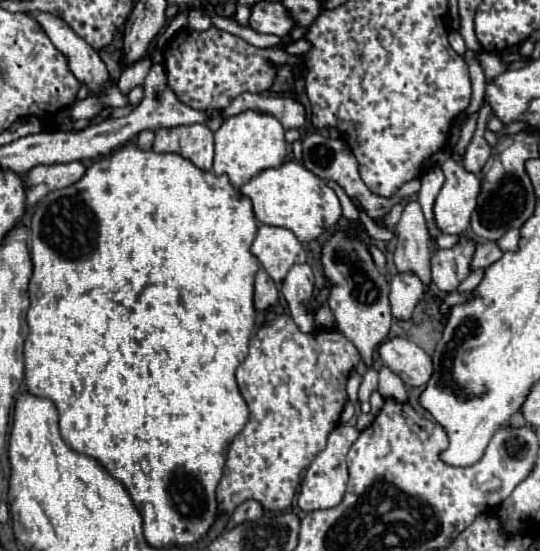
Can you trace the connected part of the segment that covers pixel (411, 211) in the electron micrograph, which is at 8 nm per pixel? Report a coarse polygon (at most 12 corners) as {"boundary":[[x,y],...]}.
{"boundary":[[419,203],[395,227],[395,267],[431,283],[429,229]]}

